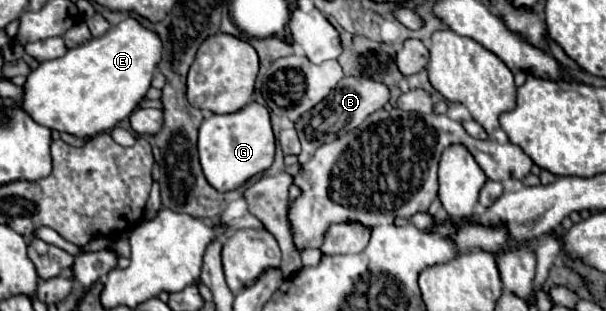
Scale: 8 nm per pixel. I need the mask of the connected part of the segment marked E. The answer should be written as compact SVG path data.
M129 16L117 26L111 26L103 36L91 38L87 44L69 50L65 56L41 62L39 68L27 76L23 108L31 114L31 118L37 124L59 132L69 132L79 138L107 132L115 128L121 120L129 118L129 114L145 98L151 86L153 72L161 60L161 54L163 54L163 42L159 40L159 34L145 28L141 22Z

